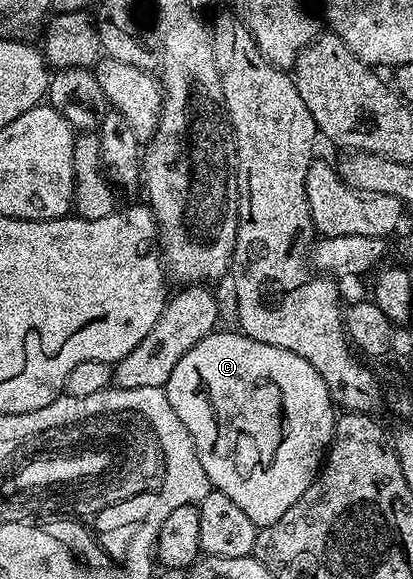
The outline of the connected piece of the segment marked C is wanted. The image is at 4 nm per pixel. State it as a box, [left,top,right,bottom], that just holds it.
[165,332,337,528]

